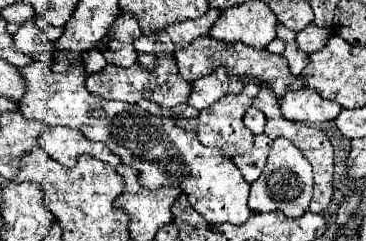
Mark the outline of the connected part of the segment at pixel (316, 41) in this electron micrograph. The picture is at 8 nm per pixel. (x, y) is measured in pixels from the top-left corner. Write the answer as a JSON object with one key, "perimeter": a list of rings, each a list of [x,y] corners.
{"perimeter":[[[308,25],[306,29],[302,29],[296,37],[296,45],[298,51],[302,53],[314,53],[318,49],[322,49],[322,45],[326,45],[326,41],[332,37],[332,29],[318,29],[316,25]]]}

